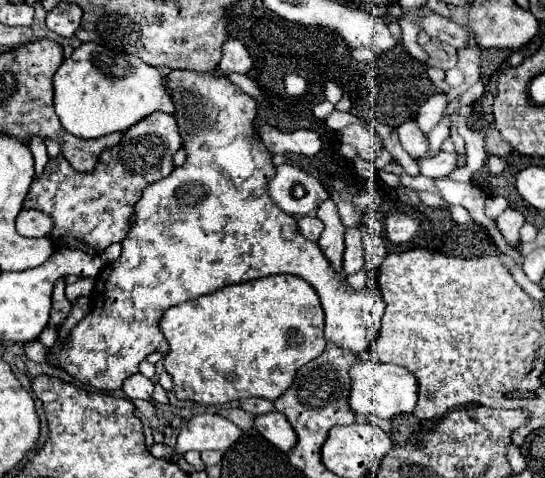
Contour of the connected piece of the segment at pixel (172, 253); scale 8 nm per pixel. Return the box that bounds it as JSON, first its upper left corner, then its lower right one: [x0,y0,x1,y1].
[49,70,385,390]

